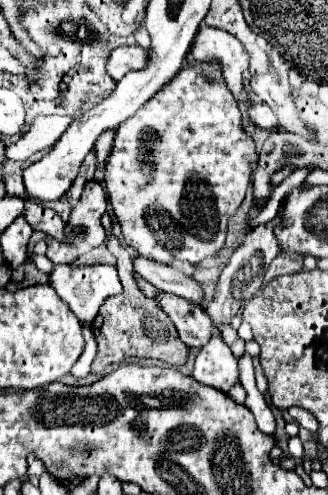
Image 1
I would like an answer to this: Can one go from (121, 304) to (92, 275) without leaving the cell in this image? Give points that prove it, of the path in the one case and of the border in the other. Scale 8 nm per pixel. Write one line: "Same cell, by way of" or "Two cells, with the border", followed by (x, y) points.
Two cells, with the border (91, 323), (99, 314), (104, 301), (122, 292), (122, 284), (115, 267)

